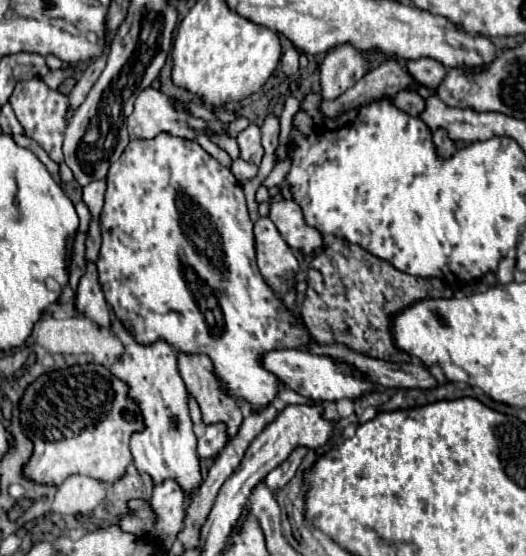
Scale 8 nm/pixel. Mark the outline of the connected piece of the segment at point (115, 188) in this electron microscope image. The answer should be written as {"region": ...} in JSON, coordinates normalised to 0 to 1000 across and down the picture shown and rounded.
{"region":[[[300,239],[293,250],[251,250],[240,264],[240,272],[228,279],[221,293],[209,297],[209,308],[202,315],[202,347],[198,347],[198,372],[190,383],[190,419],[194,419],[194,441],[190,459],[183,469],[186,480],[186,505],[202,531],[202,541],[213,549],[221,570],[255,599],[255,606],[266,617],[293,617],[297,610],[312,610],[323,621],[331,621],[338,631],[354,635],[392,635],[399,638],[407,664],[414,667],[414,678],[422,682],[422,696],[437,703],[449,718],[460,718],[483,732],[502,732],[513,721],[521,721],[529,707],[529,682],[510,671],[494,656],[494,638],[517,628],[578,628],[586,617],[586,599],[574,581],[563,581],[563,570],[555,559],[536,556],[536,538],[529,527],[521,527],[506,505],[498,502],[490,480],[487,480],[487,459],[483,459],[483,419],[479,419],[479,397],[471,390],[468,358],[460,347],[456,329],[441,315],[433,300],[422,300],[403,279],[395,279],[373,254],[331,246],[323,239]]]}

